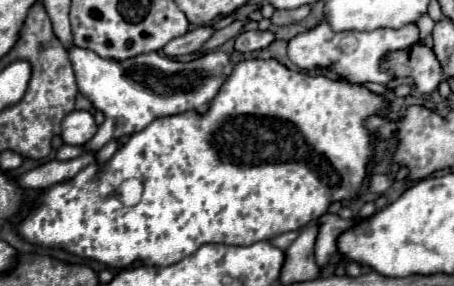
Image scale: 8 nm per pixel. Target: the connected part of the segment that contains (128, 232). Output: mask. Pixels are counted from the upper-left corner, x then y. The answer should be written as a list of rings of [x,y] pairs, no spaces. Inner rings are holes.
[[[249,58],[249,60],[241,60],[233,74],[227,78],[227,82],[221,86],[219,94],[215,96],[209,112],[205,116],[199,116],[197,112],[185,112],[185,114],[177,114],[177,116],[167,116],[167,118],[157,118],[153,120],[145,130],[133,134],[117,152],[115,156],[109,160],[109,164],[105,166],[97,166],[97,164],[89,164],[87,168],[83,168],[75,178],[63,182],[63,184],[55,184],[49,190],[43,192],[39,206],[23,220],[23,224],[19,226],[19,234],[35,244],[43,244],[43,246],[61,246],[67,252],[79,254],[79,256],[87,256],[93,258],[97,262],[103,262],[111,268],[127,268],[129,264],[141,260],[145,264],[155,264],[155,266],[169,266],[179,262],[185,256],[191,256],[197,248],[201,248],[203,244],[235,244],[235,246],[249,246],[253,242],[261,242],[261,240],[273,240],[279,234],[291,232],[291,230],[299,230],[303,226],[307,226],[309,222],[315,222],[321,214],[327,212],[327,208],[331,206],[331,202],[341,202],[341,200],[357,200],[361,190],[363,190],[363,182],[367,178],[367,164],[375,154],[375,144],[377,144],[377,134],[371,132],[367,128],[367,118],[371,116],[381,116],[385,118],[385,108],[389,108],[389,100],[381,94],[375,94],[371,90],[367,90],[363,84],[355,84],[349,82],[347,78],[337,78],[331,80],[327,76],[311,76],[307,72],[301,70],[291,70],[285,64],[281,64],[275,58]],[[129,178],[137,178],[143,182],[143,196],[141,202],[135,206],[125,206],[119,196],[117,196],[117,188],[129,180]]]

